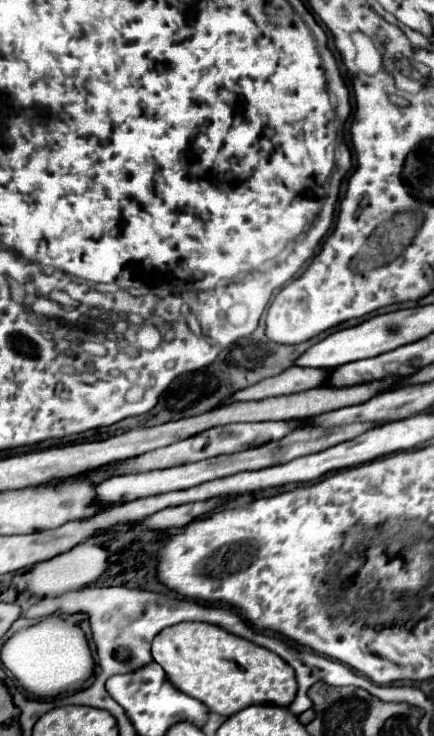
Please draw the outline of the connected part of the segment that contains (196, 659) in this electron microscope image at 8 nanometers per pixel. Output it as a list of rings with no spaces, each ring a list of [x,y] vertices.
[[[178,623],[166,627],[152,641],[152,657],[162,665],[178,689],[224,717],[256,703],[288,707],[298,689],[294,669],[286,665],[282,657],[248,639],[236,637],[218,625]]]

